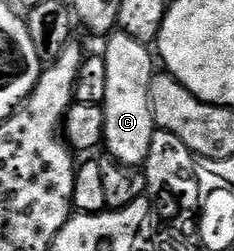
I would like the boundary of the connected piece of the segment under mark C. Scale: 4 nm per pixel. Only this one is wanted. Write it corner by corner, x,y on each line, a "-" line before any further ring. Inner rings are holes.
121,30
106,37
105,44
107,49
101,52
105,62
103,144
111,151
108,152
110,159
120,164
143,166
147,162
149,142
153,142
153,134
157,131
151,109
151,78
157,71
157,64
148,45
137,42
137,38
129,38
129,34

